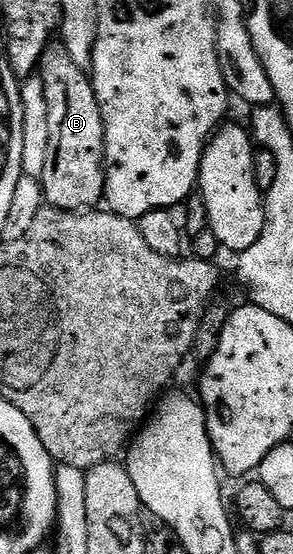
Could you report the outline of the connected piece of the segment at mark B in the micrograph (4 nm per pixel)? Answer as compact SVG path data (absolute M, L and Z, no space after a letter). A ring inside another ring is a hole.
M52 42L46 47L36 72L44 82L44 98L48 102L48 163L40 178L45 203L65 212L97 209L106 195L106 131L90 77L68 58L68 50L61 42Z

